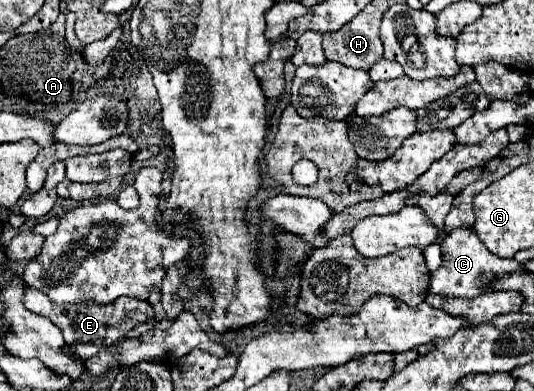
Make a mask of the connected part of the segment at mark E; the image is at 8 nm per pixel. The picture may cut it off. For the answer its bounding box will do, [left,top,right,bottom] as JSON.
[25,286,153,358]

